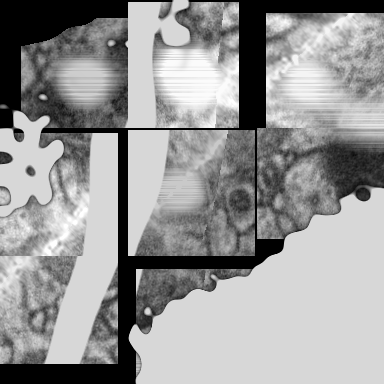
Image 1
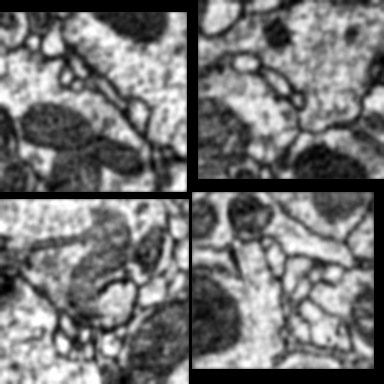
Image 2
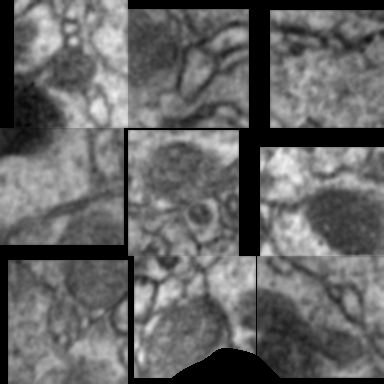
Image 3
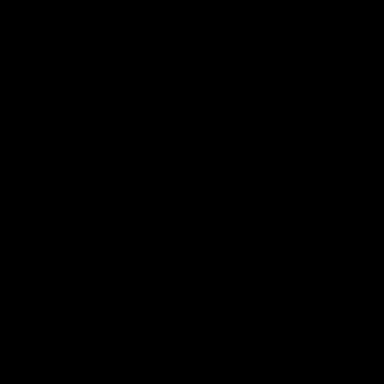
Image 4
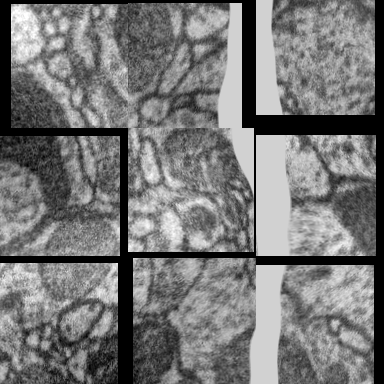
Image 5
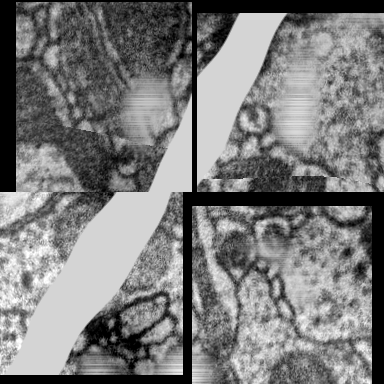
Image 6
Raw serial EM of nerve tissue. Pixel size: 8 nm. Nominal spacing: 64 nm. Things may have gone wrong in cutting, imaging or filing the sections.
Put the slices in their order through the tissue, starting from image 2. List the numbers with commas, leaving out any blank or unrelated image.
2, 3, 1, 5, 6

